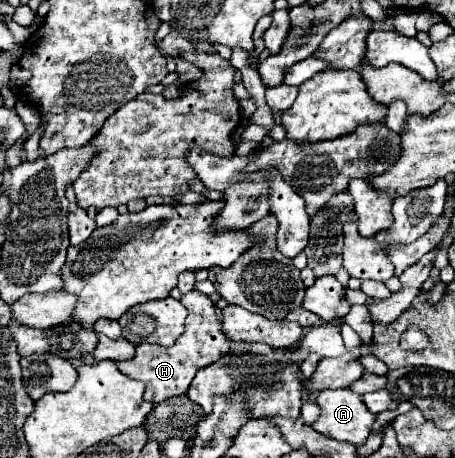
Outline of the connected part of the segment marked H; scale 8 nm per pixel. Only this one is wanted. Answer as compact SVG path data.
M190 291L190 293L182 295L180 303L188 309L186 331L172 347L140 343L140 345L136 345L136 355L130 361L116 361L118 369L124 371L124 375L128 375L130 379L138 379L146 385L144 399L154 405L162 403L164 399L184 395L198 369L208 367L210 363L216 363L220 359L220 355L230 353L228 339L220 331L220 321L216 317L214 303L210 301L210 297L200 291Z

